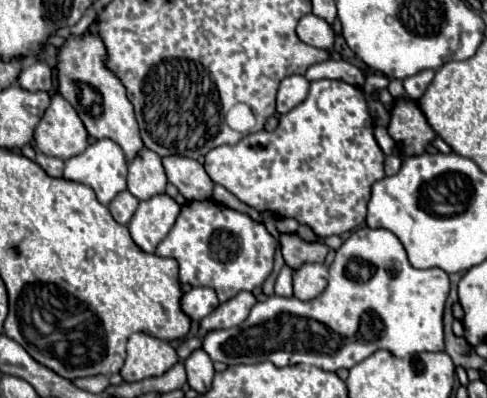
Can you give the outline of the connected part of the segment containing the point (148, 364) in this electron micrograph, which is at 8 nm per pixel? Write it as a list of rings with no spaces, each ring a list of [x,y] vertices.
[[[135,333],[127,341],[127,359],[121,367],[121,377],[123,381],[159,377],[175,363],[179,363],[179,357],[167,341],[147,333]]]

